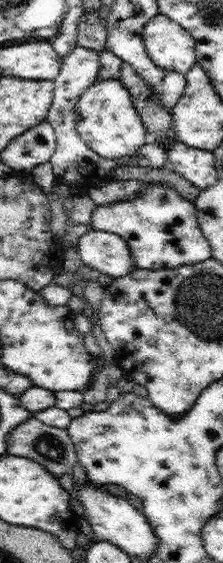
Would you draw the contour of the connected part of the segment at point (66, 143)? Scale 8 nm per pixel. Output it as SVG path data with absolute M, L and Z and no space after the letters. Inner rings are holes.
M75 46L65 58L62 59L59 75L53 80L54 94L51 107L49 108L49 114L47 114L46 121L49 125L52 125L54 129L54 135L56 140L55 152L51 156L50 162L55 176L55 183L65 184L71 186L72 183L79 183L83 181L83 184L79 187L78 195L87 193L107 182L107 177L115 171L115 169L121 169L121 167L166 167L168 153L165 148L157 141L147 140L139 150L137 154L129 156L129 158L106 158L97 155L84 141L81 139L77 131L77 115L75 104L79 99L79 96L83 94L95 81L98 80L100 68L99 51L91 51L86 47Z

